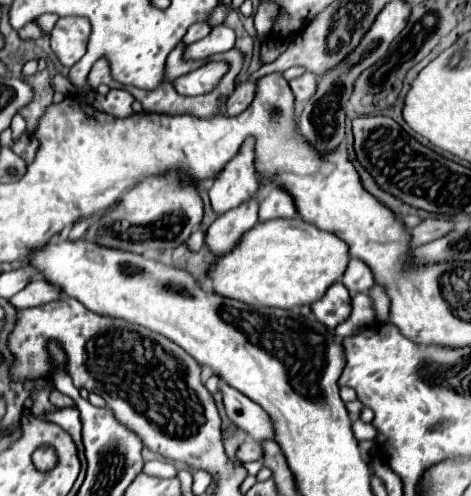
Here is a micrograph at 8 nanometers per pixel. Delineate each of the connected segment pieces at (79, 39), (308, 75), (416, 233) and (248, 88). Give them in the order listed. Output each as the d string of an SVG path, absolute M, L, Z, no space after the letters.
M59 18L51 32L51 50L63 66L73 66L87 50L91 24L87 18Z
M305 72L303 76L291 80L289 86L291 86L293 94L295 94L297 106L301 108L301 106L307 104L307 100L315 94L315 90L317 90L317 76L315 76L313 72Z
M431 218L431 220L423 220L421 224L417 224L415 228L409 228L409 246L421 246L425 242L431 242L435 238L445 236L449 230L453 230L453 222L451 220L443 220L443 218Z
M241 82L233 94L227 100L225 106L225 116L237 116L241 114L253 100L253 92L255 92L255 82Z

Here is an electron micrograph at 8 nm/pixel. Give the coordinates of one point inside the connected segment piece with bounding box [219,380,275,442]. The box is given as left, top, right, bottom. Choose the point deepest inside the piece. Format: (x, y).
(244, 413)

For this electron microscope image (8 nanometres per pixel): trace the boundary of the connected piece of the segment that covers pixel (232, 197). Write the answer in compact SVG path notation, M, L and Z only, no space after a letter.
M247 138L239 152L215 174L213 186L209 190L211 206L217 214L235 208L257 192L255 174L255 138Z

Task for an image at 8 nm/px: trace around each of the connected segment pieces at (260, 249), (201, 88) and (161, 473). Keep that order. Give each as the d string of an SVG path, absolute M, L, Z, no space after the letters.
M273 218L267 222L257 222L251 230L247 230L233 250L213 260L207 274L213 280L213 290L225 298L255 306L293 308L311 304L311 300L319 300L319 296L323 296L331 282L339 280L343 268L347 266L347 260L347 246L343 246L341 240L331 236L329 232L323 232L303 222L301 218Z
M208 61L197 70L177 78L177 92L183 96L205 94L215 88L215 84L225 72L227 72L225 62Z
M161 460L145 463L142 471L159 478L172 478L177 475L176 469L170 463Z

